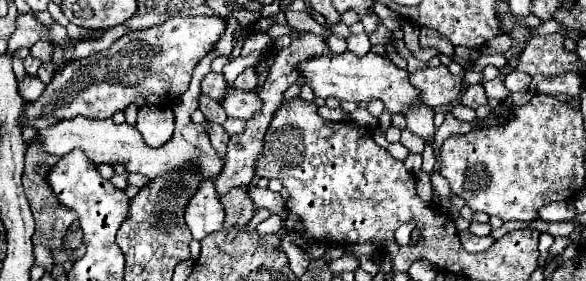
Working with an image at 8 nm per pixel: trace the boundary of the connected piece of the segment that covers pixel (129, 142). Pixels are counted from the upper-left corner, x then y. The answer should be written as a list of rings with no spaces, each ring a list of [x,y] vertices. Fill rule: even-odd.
[[[230,16],[227,22],[227,30],[216,44],[215,51],[209,52],[195,66],[189,90],[181,96],[179,104],[175,106],[175,136],[167,144],[163,144],[159,148],[151,148],[151,146],[147,146],[143,142],[141,134],[133,126],[129,126],[127,122],[113,124],[111,118],[93,120],[93,118],[83,118],[83,116],[77,116],[73,120],[59,120],[57,124],[51,124],[49,128],[37,130],[37,134],[35,134],[35,138],[31,142],[37,142],[43,152],[49,152],[49,154],[55,154],[55,156],[65,156],[67,152],[79,148],[95,164],[103,164],[103,162],[105,164],[117,164],[117,162],[121,162],[127,168],[127,172],[139,172],[139,174],[145,174],[147,178],[155,178],[155,176],[159,176],[159,174],[163,174],[167,170],[183,168],[183,166],[189,166],[189,164],[195,164],[203,178],[219,176],[219,172],[223,170],[223,162],[219,160],[217,152],[213,150],[213,146],[209,142],[209,136],[203,132],[203,128],[199,124],[193,124],[189,120],[189,114],[193,110],[197,110],[197,96],[199,96],[199,90],[201,90],[199,84],[201,84],[203,76],[211,70],[211,62],[218,56],[228,56],[232,52],[233,33],[238,24],[238,20]]]

